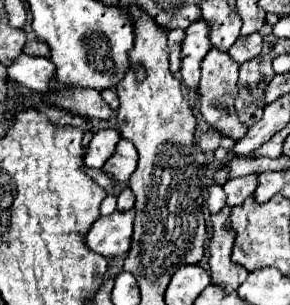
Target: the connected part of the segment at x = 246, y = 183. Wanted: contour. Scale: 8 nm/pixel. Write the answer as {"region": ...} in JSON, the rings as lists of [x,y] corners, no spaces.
{"region":[[[246,175],[246,177],[236,177],[236,179],[228,179],[224,183],[224,191],[228,195],[228,207],[236,207],[236,205],[242,205],[252,193],[254,193],[254,183],[256,175]]]}

